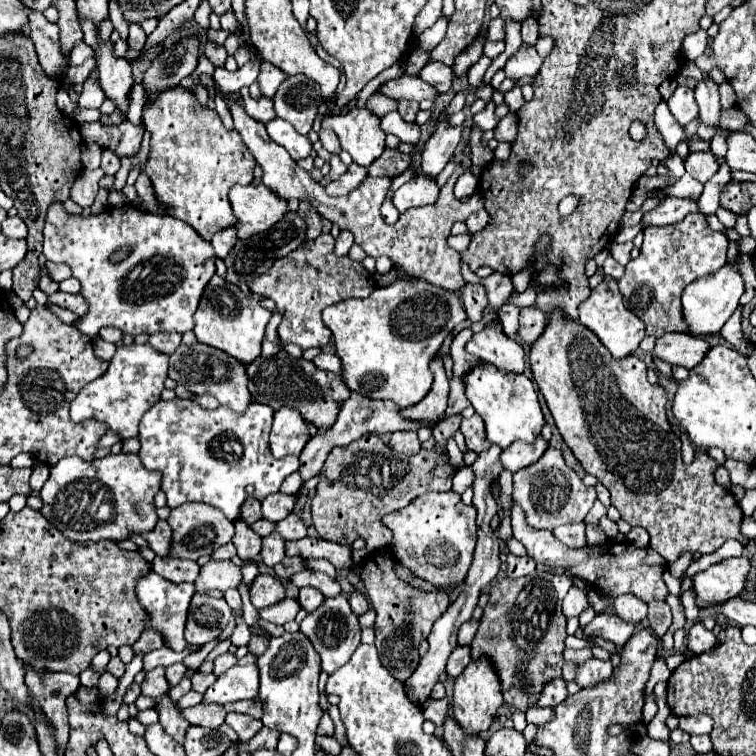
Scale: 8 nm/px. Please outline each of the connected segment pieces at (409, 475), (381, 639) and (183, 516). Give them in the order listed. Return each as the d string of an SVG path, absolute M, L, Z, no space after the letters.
M368 435L362 437L360 441L354 443L354 451L346 451L344 447L332 449L328 455L324 469L320 473L320 483L316 487L316 495L312 499L312 521L314 529L318 535L326 541L342 543L342 545L352 545L356 539L364 539L366 547L378 549L378 547L388 547L392 541L392 531L388 531L382 525L382 517L406 507L414 497L426 491L450 491L452 489L452 477L456 469L448 463L448 455L440 453L436 445L432 449L420 449L416 455L402 455L402 453L392 453L392 449L382 443L380 437Z
M384 549L380 553L372 553L364 561L364 569L360 573L360 579L364 583L364 589L368 593L368 599L376 611L376 649L380 653L382 665L396 677L400 683L404 683L416 669L416 663L420 661L418 647L424 639L428 639L428 633L432 631L432 625L436 619L442 617L442 613L448 609L448 593L424 593L408 583L400 581L394 573L394 557L390 549Z
M184 503L176 509L172 509L168 523L174 531L172 535L172 557L178 559L192 559L196 561L202 555L214 553L218 547L226 545L234 537L234 523L228 521L216 507L204 505L204 503Z

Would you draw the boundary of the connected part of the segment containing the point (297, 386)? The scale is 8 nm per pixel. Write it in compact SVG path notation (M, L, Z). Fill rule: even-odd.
M280 351L274 357L258 357L252 365L246 367L248 373L248 391L256 403L270 405L272 409L292 407L298 409L306 423L312 423L318 431L328 431L334 421L340 405L348 399L346 383L330 371L318 369L312 361L294 359L286 351Z

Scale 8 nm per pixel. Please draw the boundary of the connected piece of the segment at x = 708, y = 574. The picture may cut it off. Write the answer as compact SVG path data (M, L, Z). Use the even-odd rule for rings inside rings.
M746 557L726 559L692 577L692 591L696 593L698 609L706 609L736 597L744 589L750 561Z

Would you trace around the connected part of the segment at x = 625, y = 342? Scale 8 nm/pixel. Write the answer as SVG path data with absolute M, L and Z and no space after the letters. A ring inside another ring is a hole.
M606 277L592 291L592 295L584 301L584 305L580 305L580 319L578 321L580 321L580 325L584 325L592 333L596 333L600 343L612 353L614 359L622 359L622 357L632 355L646 335L644 323L634 313L630 313L626 309L624 301L622 301L622 295L618 291L618 281L612 279L612 277Z

